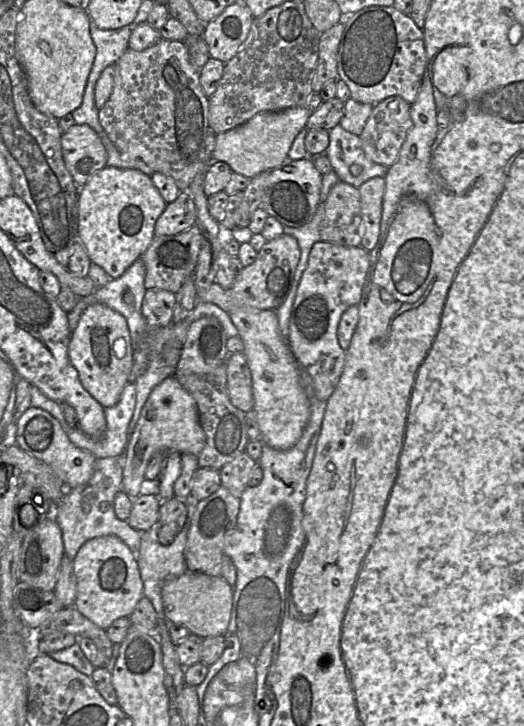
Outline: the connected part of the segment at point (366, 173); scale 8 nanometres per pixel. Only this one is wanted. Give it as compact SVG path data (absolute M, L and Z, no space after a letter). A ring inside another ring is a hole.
M339 124L329 130L329 146L325 154L340 181L356 188L373 177L384 177L388 170L388 167L370 161L362 149L359 136L346 131ZM354 163L362 166L359 176L350 173L350 166Z

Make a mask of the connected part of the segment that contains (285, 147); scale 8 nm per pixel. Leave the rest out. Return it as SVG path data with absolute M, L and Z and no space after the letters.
M305 105L258 113L241 126L217 134L212 159L227 163L234 173L249 179L262 172L284 167L283 162L288 158L292 143L306 127L311 112Z

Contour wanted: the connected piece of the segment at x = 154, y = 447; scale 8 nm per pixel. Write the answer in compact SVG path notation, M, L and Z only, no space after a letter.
M175 376L168 377L152 390L141 410L126 452L122 490L133 500L140 495L146 468L156 454L179 452L198 456L205 445L206 436L200 425L195 399Z

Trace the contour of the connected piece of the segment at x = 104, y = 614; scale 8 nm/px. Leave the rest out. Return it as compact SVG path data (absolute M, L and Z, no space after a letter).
M96 537L85 542L73 560L77 578L74 607L98 627L106 630L121 617L129 617L144 597L136 555L118 537Z

